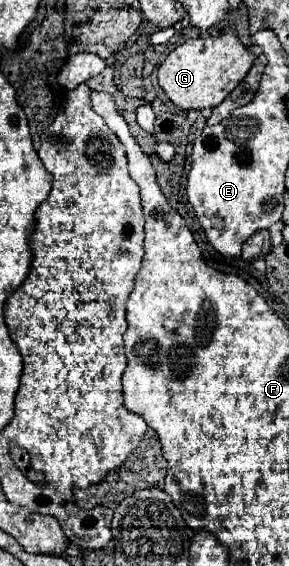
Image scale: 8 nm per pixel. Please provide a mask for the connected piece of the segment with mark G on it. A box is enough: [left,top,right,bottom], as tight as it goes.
[159,30,255,110]

